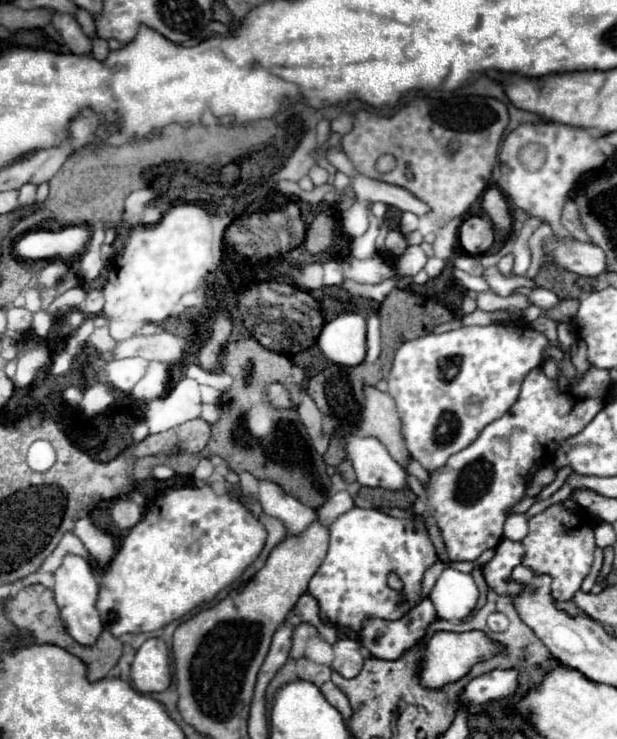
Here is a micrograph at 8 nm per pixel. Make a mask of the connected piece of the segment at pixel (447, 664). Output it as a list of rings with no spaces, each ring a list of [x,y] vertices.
[[[434,631],[428,641],[426,641],[426,651],[418,663],[416,675],[418,681],[422,683],[422,687],[426,689],[442,689],[448,683],[456,683],[462,677],[466,677],[472,669],[472,665],[482,663],[498,653],[502,653],[504,647],[498,641],[492,641],[484,631],[462,631],[462,633],[454,633],[454,631]]]

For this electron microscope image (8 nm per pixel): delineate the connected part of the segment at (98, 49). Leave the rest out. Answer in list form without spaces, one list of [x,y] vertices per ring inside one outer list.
[[[92,37],[92,53],[96,59],[104,59],[108,55],[108,41],[102,37]]]

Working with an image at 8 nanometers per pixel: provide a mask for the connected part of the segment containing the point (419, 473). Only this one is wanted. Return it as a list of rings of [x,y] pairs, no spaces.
[[[408,457],[408,465],[406,465],[406,471],[410,473],[410,475],[414,475],[414,477],[418,477],[422,483],[426,483],[428,481],[428,473],[426,473],[426,469],[416,461],[416,459],[412,459],[412,457]]]

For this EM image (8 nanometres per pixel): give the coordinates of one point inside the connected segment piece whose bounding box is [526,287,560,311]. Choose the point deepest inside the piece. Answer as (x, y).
(543, 298)

